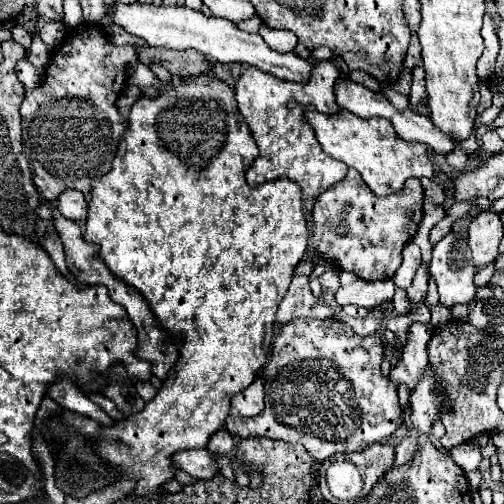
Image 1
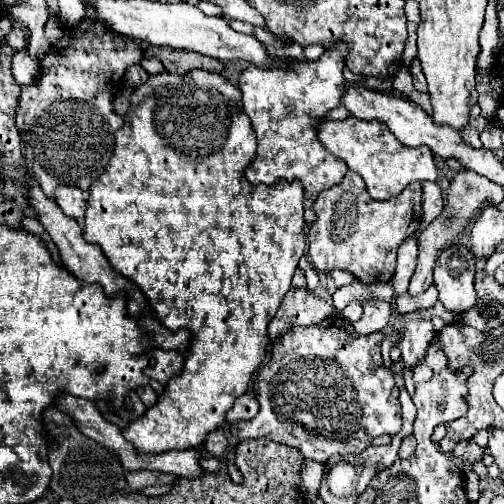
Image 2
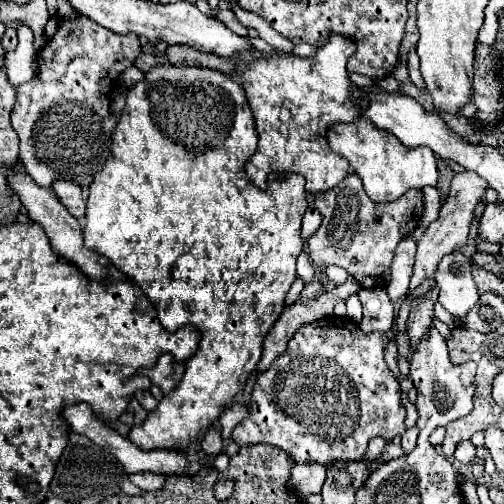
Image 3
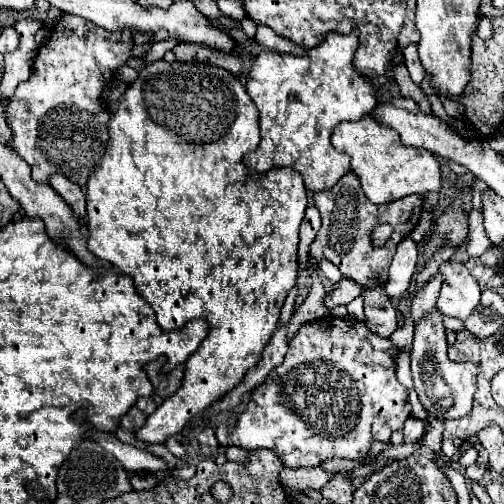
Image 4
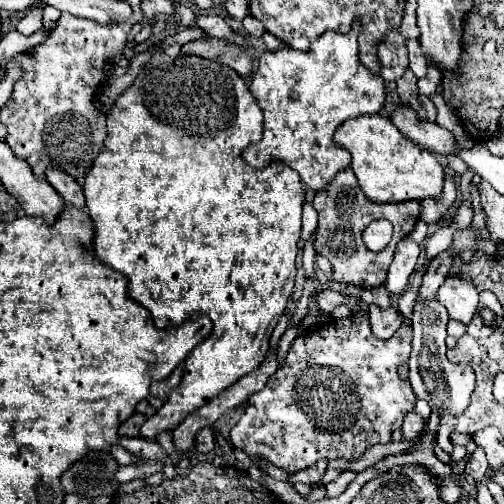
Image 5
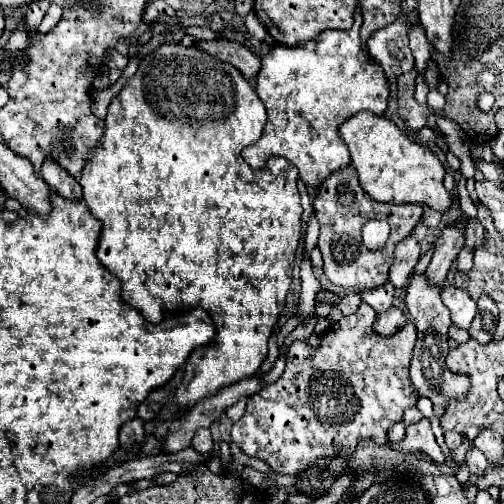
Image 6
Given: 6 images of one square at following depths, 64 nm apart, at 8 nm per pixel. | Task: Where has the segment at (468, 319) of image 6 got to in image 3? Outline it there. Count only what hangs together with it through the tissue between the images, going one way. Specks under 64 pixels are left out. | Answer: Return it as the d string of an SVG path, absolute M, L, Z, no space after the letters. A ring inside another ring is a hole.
M462 252L444 256L436 270L436 282L440 284L438 302L458 320L462 320L480 298L470 272L472 260Z

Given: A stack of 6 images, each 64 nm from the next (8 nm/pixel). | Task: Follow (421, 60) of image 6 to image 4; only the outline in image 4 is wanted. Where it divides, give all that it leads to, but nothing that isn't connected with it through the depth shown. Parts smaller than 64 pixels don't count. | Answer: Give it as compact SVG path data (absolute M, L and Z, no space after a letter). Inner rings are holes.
M408 44L408 46L404 48L404 64L408 66L408 72L410 72L412 80L414 80L416 84L420 84L420 82L424 80L426 72L424 72L424 68L422 68L422 64L420 64L418 46L416 46L416 44Z

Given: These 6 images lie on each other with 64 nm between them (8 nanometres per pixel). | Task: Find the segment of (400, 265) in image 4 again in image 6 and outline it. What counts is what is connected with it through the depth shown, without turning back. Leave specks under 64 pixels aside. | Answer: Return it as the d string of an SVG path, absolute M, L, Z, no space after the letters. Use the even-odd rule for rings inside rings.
M408 236L406 240L398 242L394 252L394 264L390 268L390 282L396 288L406 286L418 260L420 260L420 244L414 236Z

